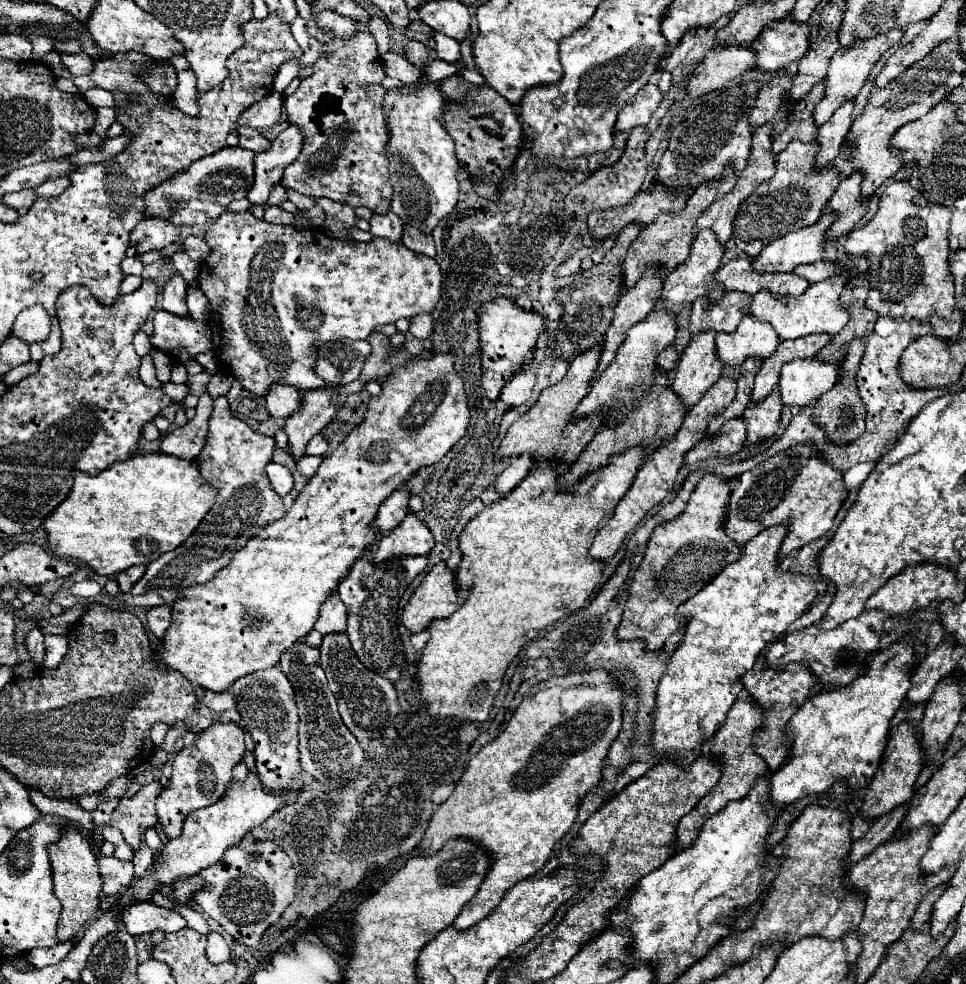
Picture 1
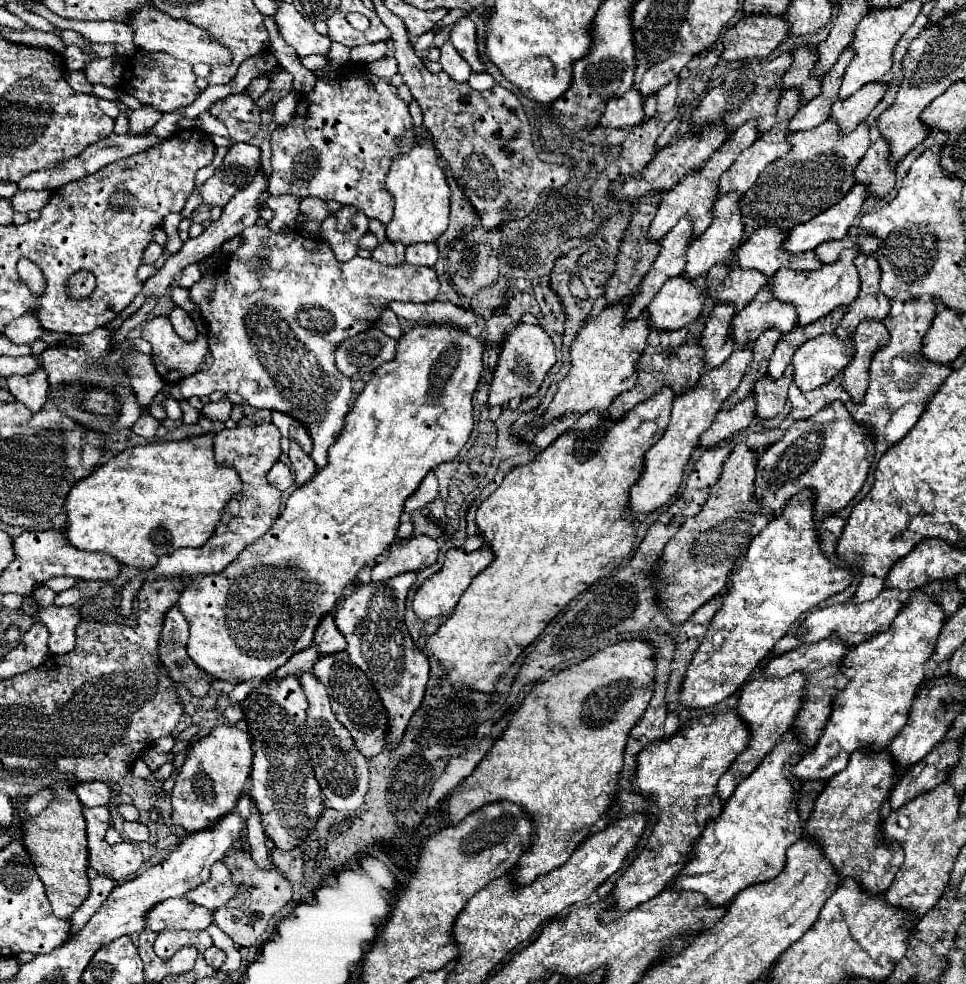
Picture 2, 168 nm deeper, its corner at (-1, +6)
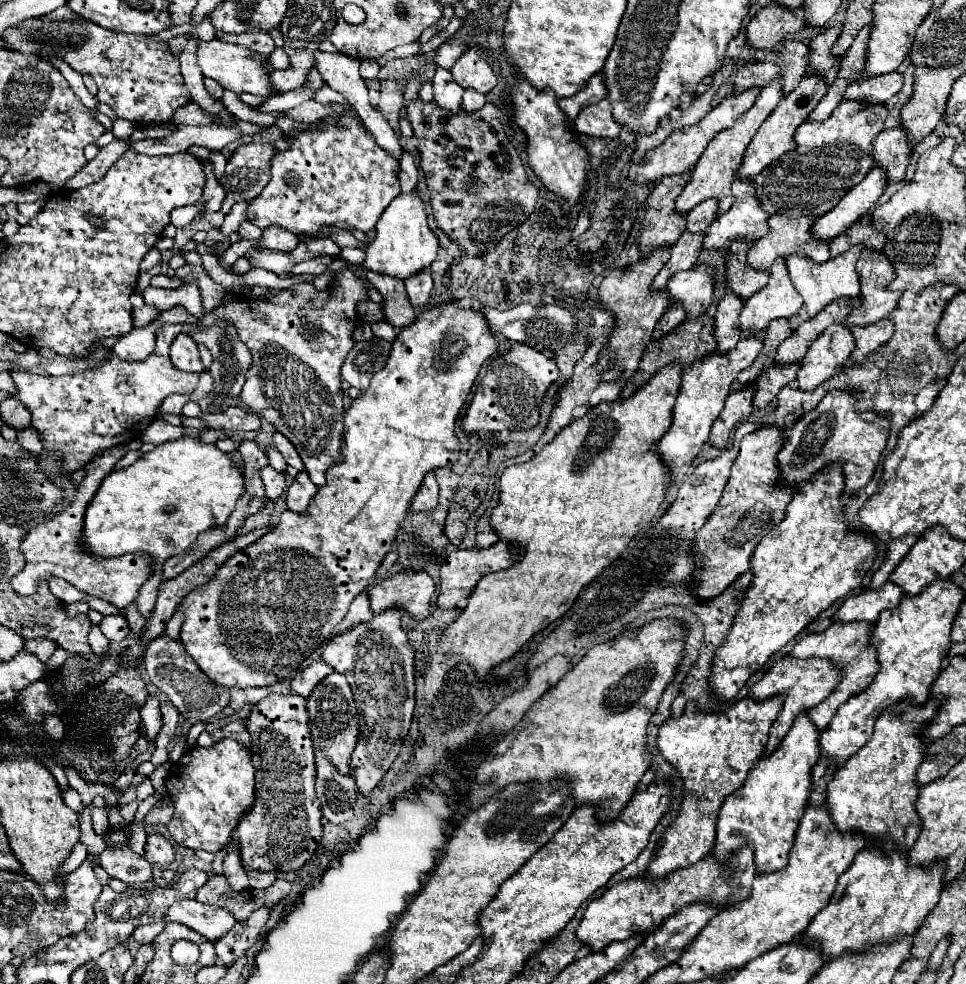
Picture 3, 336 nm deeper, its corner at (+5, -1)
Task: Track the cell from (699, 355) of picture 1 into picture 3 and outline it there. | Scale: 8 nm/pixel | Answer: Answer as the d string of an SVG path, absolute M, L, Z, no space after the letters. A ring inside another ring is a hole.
M726 292L726 296L718 304L718 310L714 316L714 336L718 342L720 354L734 350L740 340L740 328L736 328L736 320L742 310L742 304L744 302L732 292Z

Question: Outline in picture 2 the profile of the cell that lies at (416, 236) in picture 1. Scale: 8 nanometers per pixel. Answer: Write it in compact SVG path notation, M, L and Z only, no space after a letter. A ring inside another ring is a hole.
M416 243L406 247L406 263L418 267L434 267L438 261L438 247L434 243Z

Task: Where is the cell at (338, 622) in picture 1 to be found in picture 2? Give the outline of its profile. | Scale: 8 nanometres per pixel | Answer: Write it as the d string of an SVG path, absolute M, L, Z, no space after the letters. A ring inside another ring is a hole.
M326 615L320 621L320 625L316 629L314 645L316 645L320 657L330 655L330 653L338 653L338 651L344 651L346 649L346 639L342 637L342 633L338 633L332 615Z

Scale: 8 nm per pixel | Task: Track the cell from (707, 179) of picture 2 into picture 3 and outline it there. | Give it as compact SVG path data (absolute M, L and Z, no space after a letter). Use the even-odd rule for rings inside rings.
M774 80L772 84L768 84L766 88L760 90L754 106L736 122L736 126L720 132L720 136L716 136L704 150L704 154L700 156L700 160L696 162L696 166L692 168L692 178L688 180L688 184L684 186L682 194L676 198L676 204L674 204L674 212L684 216L686 212L690 212L694 206L698 206L700 202L708 200L708 198L714 198L718 200L718 212L724 214L730 206L732 206L732 192L730 192L730 184L734 180L734 172L736 172L736 166L740 166L740 160L744 156L744 150L746 146L750 144L750 140L754 138L754 134L758 132L758 128L762 126L762 122L772 114L772 110L778 106L782 98L782 88L780 88L780 82Z

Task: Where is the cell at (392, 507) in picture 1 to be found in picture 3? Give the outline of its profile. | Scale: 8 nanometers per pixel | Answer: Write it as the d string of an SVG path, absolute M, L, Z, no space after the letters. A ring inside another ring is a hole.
M428 472L426 482L420 486L420 492L414 496L410 512L418 514L418 512L428 512L438 504L438 484L432 472Z

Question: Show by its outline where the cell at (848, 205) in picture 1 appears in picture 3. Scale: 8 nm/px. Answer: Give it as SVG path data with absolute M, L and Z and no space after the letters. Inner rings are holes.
M900 128L882 130L872 144L874 164L886 172L888 184L896 184L904 180L910 154L912 150L904 140L904 130Z

